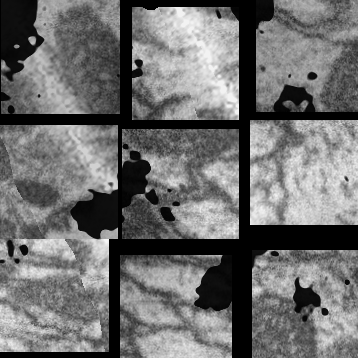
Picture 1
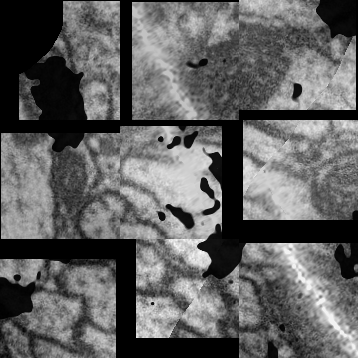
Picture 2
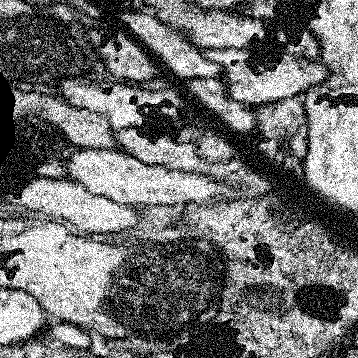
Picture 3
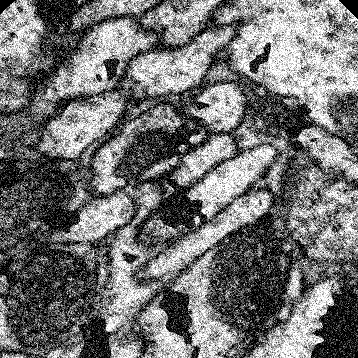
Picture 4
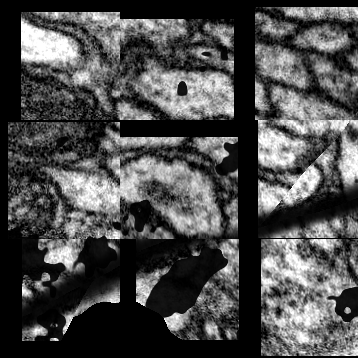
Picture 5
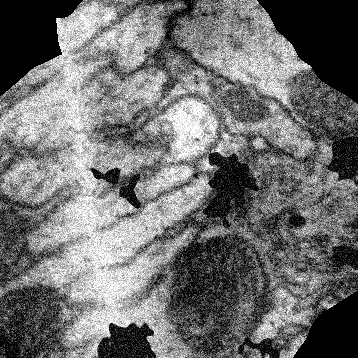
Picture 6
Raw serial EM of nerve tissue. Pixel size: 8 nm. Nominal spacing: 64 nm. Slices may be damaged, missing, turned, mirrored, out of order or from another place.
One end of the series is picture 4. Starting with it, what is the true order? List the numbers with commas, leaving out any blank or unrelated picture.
4, 5, 2, 6, 3, 1

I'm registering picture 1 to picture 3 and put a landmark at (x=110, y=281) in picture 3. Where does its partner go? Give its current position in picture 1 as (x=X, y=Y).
(x=340, y=74)

